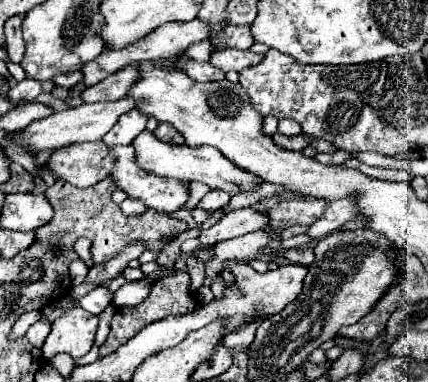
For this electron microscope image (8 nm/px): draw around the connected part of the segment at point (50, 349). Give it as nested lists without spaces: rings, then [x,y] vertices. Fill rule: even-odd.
[[[71,297],[55,301],[55,307],[61,307],[63,315],[53,321],[51,333],[41,347],[43,359],[49,361],[57,353],[67,353],[73,359],[87,355],[95,343],[97,315],[75,305]]]

